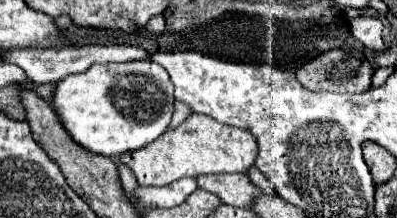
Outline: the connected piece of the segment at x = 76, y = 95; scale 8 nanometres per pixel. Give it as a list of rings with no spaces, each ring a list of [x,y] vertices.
[[[150,59],[102,63],[58,81],[52,107],[74,143],[90,153],[116,159],[122,153],[146,147],[166,131],[174,107],[174,85],[166,69]]]

